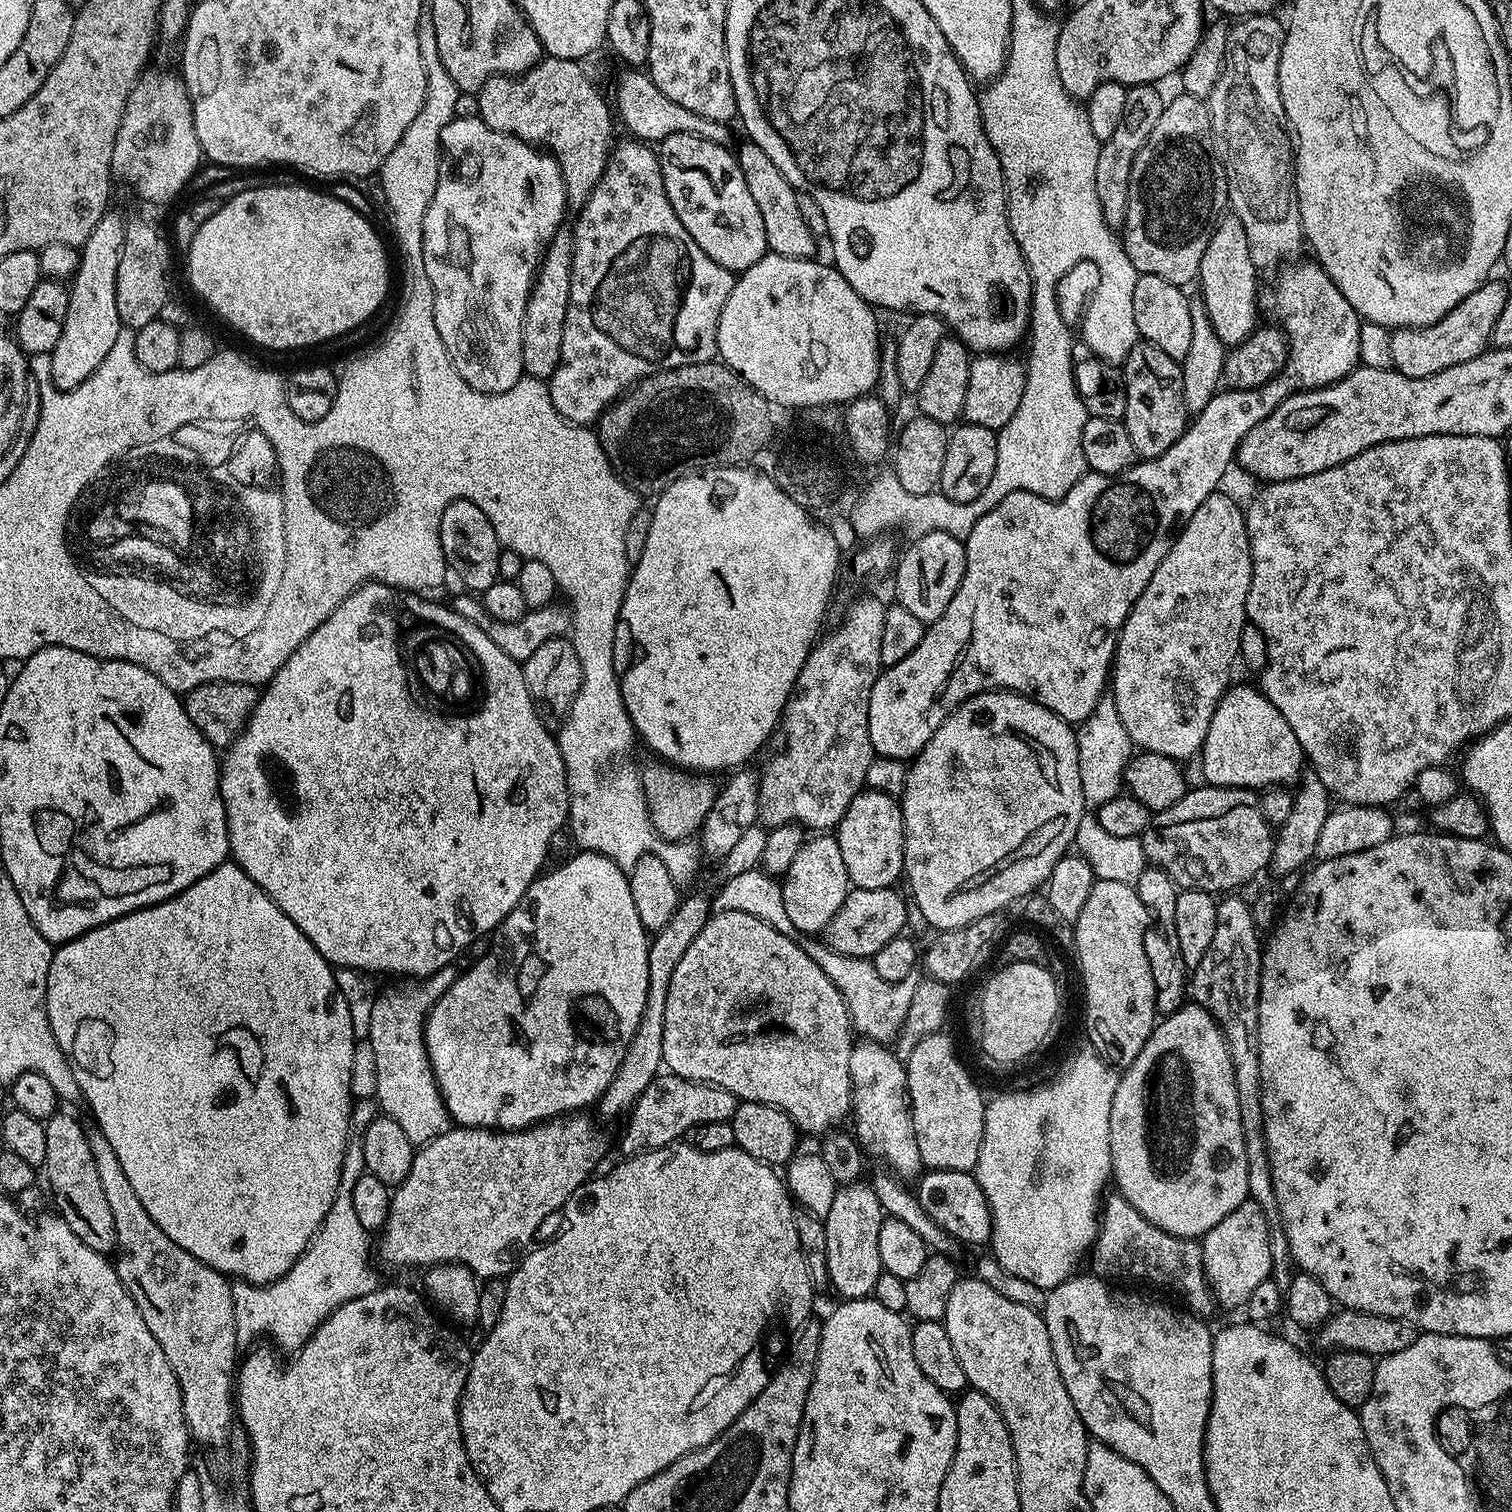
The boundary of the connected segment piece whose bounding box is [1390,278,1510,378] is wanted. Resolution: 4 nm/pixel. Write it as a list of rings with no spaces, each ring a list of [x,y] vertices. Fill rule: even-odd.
[[[1496,279],[1485,280],[1478,290],[1462,298],[1462,302],[1458,302],[1458,306],[1454,306],[1446,318],[1430,326],[1395,329],[1390,342],[1392,368],[1410,378],[1426,378],[1483,354],[1492,341],[1494,322],[1498,322],[1498,314],[1502,314],[1502,306],[1506,306],[1506,298],[1510,294],[1510,288]]]

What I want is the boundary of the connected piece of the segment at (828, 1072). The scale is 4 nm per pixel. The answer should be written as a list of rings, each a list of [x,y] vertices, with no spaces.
[[[729,910],[709,916],[706,926],[698,930],[698,938],[694,938],[694,942],[690,942],[690,947],[686,949],[686,954],[682,954],[678,967],[674,969],[674,978],[670,978],[670,994],[666,994],[666,1030],[662,1030],[663,1067],[673,1076],[724,1088],[731,1096],[736,1097],[737,1101],[749,1100],[780,1108],[796,1123],[801,1133],[827,1134],[837,1126],[843,1125],[840,1123],[844,1119],[849,1119],[852,1110],[850,1054],[853,1043],[852,1019],[838,986],[834,986],[834,982],[826,978],[826,974],[822,974],[814,958],[810,958],[810,954],[806,954],[806,950],[795,939],[780,934],[773,926],[759,921],[751,914]]]

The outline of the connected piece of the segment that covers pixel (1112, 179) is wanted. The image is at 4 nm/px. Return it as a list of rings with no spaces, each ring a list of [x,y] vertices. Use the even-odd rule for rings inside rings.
[[[1133,84],[1126,94],[1126,107],[1122,114],[1122,122],[1113,137],[1103,141],[1098,154],[1098,166],[1094,169],[1094,190],[1098,190],[1098,202],[1102,206],[1102,218],[1113,230],[1124,227],[1126,218],[1126,202],[1130,190],[1130,170],[1134,166],[1134,158],[1142,150],[1146,138],[1150,138],[1150,130],[1154,130],[1158,118],[1162,118],[1165,97],[1160,97],[1159,87],[1150,84]]]

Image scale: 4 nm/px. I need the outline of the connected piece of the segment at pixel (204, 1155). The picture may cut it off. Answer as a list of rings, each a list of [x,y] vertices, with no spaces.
[[[226,862],[222,866],[210,870],[210,874],[198,878],[198,882],[194,882],[178,895],[163,900],[161,904],[151,904],[149,908],[139,908],[137,912],[131,912],[122,918],[106,922],[70,942],[59,945],[52,953],[48,971],[46,1014],[50,1018],[54,1038],[65,1056],[68,1057],[68,1065],[74,1070],[74,1078],[80,1087],[83,1103],[86,1102],[92,1107],[92,1116],[96,1119],[95,1127],[102,1134],[106,1134],[106,1142],[110,1142],[110,1146],[114,1146],[114,1154],[118,1154],[118,1162],[122,1162],[122,1170],[126,1173],[126,1179],[134,1185],[134,1190],[138,1194],[138,1202],[142,1202],[142,1206],[146,1206],[146,1214],[150,1214],[150,1218],[154,1218],[154,1222],[158,1222],[158,1230],[162,1230],[162,1234],[166,1234],[166,1238],[178,1242],[178,1246],[182,1246],[182,1250],[186,1254],[194,1254],[194,1258],[198,1258],[206,1266],[222,1273],[223,1276],[235,1278],[237,1281],[259,1285],[272,1284],[287,1274],[290,1266],[294,1266],[294,1262],[298,1262],[298,1258],[307,1250],[308,1243],[312,1241],[313,1236],[322,1226],[336,1197],[338,1182],[342,1174],[342,1158],[346,1154],[348,1134],[352,1126],[354,1097],[350,1090],[350,1062],[354,1062],[354,1046],[358,1037],[352,1029],[350,1010],[336,985],[333,965],[324,960],[322,954],[318,954],[318,950],[310,942],[310,938],[306,938],[306,934],[302,934],[302,930],[298,930],[298,926],[294,926],[294,922],[290,922],[290,918],[286,918],[286,914],[282,914],[280,907],[264,893],[262,886],[258,886],[258,882],[254,882],[250,878],[250,874],[243,872],[235,862]]]

